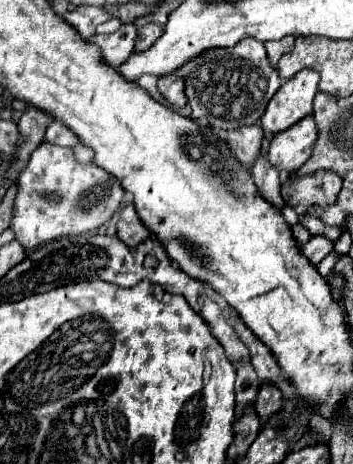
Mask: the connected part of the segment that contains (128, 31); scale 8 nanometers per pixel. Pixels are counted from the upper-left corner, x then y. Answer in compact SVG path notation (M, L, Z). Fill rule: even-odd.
M122 24L112 34L98 34L98 36L92 36L88 40L94 42L102 50L106 64L110 64L112 68L118 68L134 52L136 36L138 36L138 30L134 24Z

